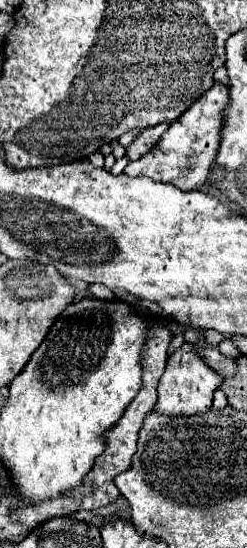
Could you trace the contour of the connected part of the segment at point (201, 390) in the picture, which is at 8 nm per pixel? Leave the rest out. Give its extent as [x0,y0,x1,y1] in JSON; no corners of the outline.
[155,343,223,415]

